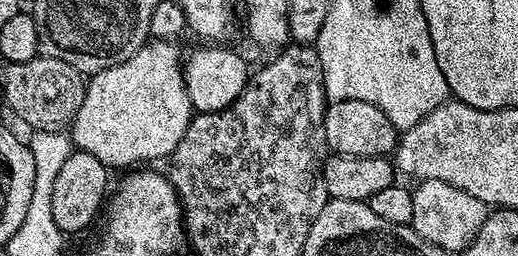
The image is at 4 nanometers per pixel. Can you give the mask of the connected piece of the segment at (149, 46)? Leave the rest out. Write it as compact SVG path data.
M153 40L146 43L144 48L140 48L135 54L131 54L131 58L127 58L127 62L119 62L119 66L111 66L102 72L92 73L88 77L85 86L85 97L82 105L79 107L77 117L71 125L71 139L78 149L87 154L95 154L95 158L99 158L99 162L103 162L105 167L110 170L116 168L128 169L130 166L141 166L144 160L161 160L164 161L175 150L175 146L179 146L179 138L183 138L183 134L187 134L187 126L193 121L195 115L193 111L193 103L185 89L185 74L183 71L183 56L181 60L181 52L177 49L176 43L168 40Z

